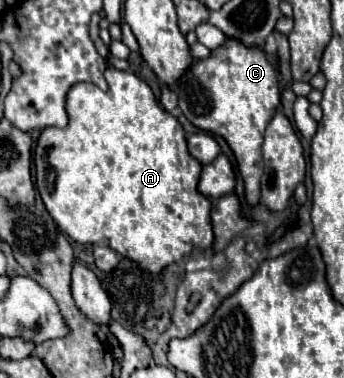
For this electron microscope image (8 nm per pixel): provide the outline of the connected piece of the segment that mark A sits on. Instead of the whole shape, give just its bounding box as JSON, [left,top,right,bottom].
[34,67,214,273]

